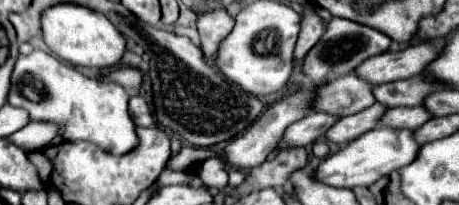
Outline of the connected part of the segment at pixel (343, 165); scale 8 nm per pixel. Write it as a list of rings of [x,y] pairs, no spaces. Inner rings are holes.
[[[377,128],[361,138],[349,142],[337,154],[327,156],[321,166],[317,168],[317,178],[329,182],[331,186],[341,188],[355,188],[355,186],[371,186],[391,170],[399,170],[411,164],[421,150],[421,144],[415,140],[415,130],[401,130],[401,128]]]

